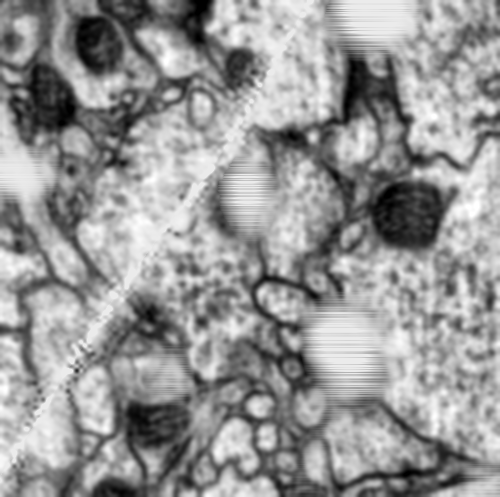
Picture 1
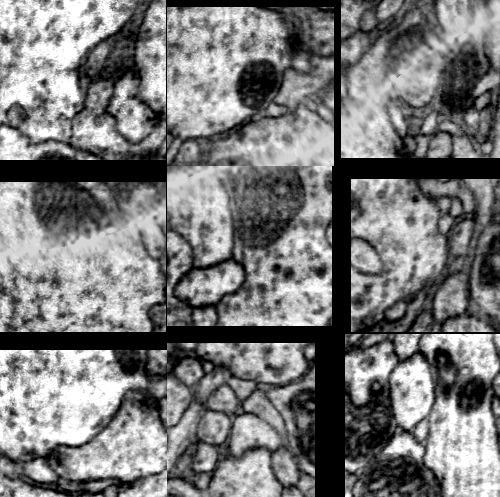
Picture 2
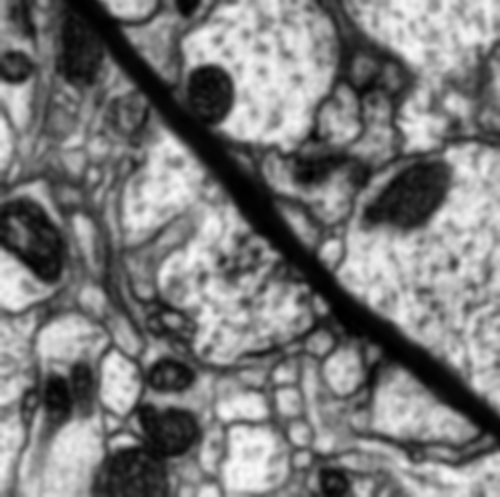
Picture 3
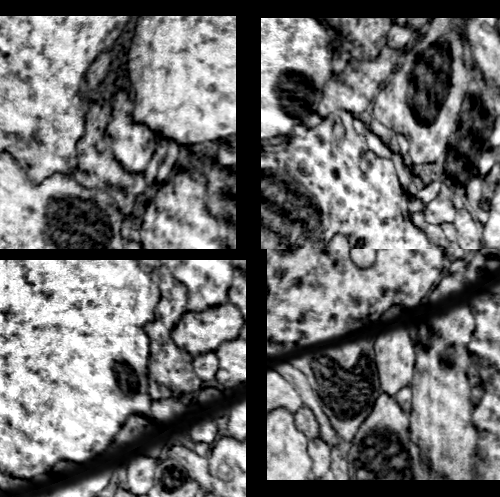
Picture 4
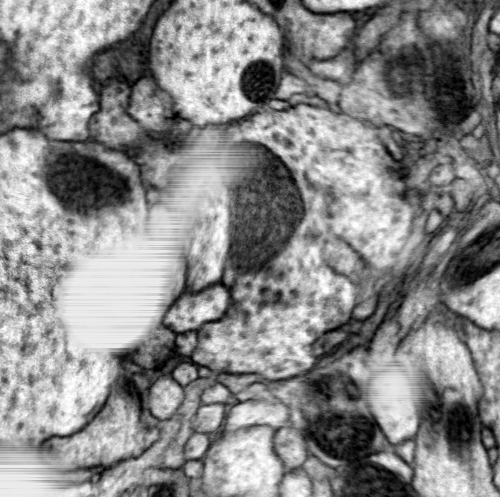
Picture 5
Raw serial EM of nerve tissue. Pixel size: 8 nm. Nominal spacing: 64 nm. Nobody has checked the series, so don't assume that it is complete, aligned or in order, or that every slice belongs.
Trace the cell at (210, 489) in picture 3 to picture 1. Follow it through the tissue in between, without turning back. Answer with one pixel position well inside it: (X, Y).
(185, 493)

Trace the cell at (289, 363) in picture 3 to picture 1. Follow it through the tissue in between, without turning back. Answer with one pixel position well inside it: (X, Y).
(260, 406)

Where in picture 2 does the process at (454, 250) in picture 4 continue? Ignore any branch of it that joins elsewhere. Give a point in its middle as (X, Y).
(460, 238)

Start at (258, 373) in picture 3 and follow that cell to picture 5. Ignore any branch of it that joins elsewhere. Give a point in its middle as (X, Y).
(257, 391)

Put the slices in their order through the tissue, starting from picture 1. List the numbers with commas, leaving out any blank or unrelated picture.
1, 4, 2, 5, 3

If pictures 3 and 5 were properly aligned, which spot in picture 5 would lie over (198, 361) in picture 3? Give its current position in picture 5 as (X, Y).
(307, 372)

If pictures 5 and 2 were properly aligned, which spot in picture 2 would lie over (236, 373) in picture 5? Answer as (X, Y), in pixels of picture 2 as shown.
(239, 373)

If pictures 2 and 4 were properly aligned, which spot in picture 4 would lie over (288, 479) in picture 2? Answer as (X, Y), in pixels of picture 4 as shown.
(312, 433)

